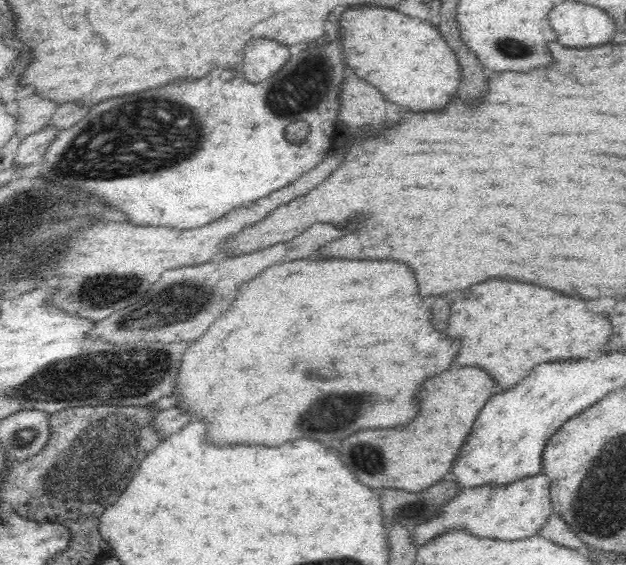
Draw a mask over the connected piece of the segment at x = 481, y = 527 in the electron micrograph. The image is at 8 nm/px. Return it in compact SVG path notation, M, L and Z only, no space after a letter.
M545 473L535 476L523 477L521 480L511 481L506 485L482 484L473 488L463 488L453 499L445 504L443 512L437 514L433 520L419 524L412 531L413 539L417 548L429 542L434 536L451 529L463 528L477 537L487 537L501 540L521 540L528 536L536 535L547 522L549 515L553 512L551 499L549 498L549 478Z

